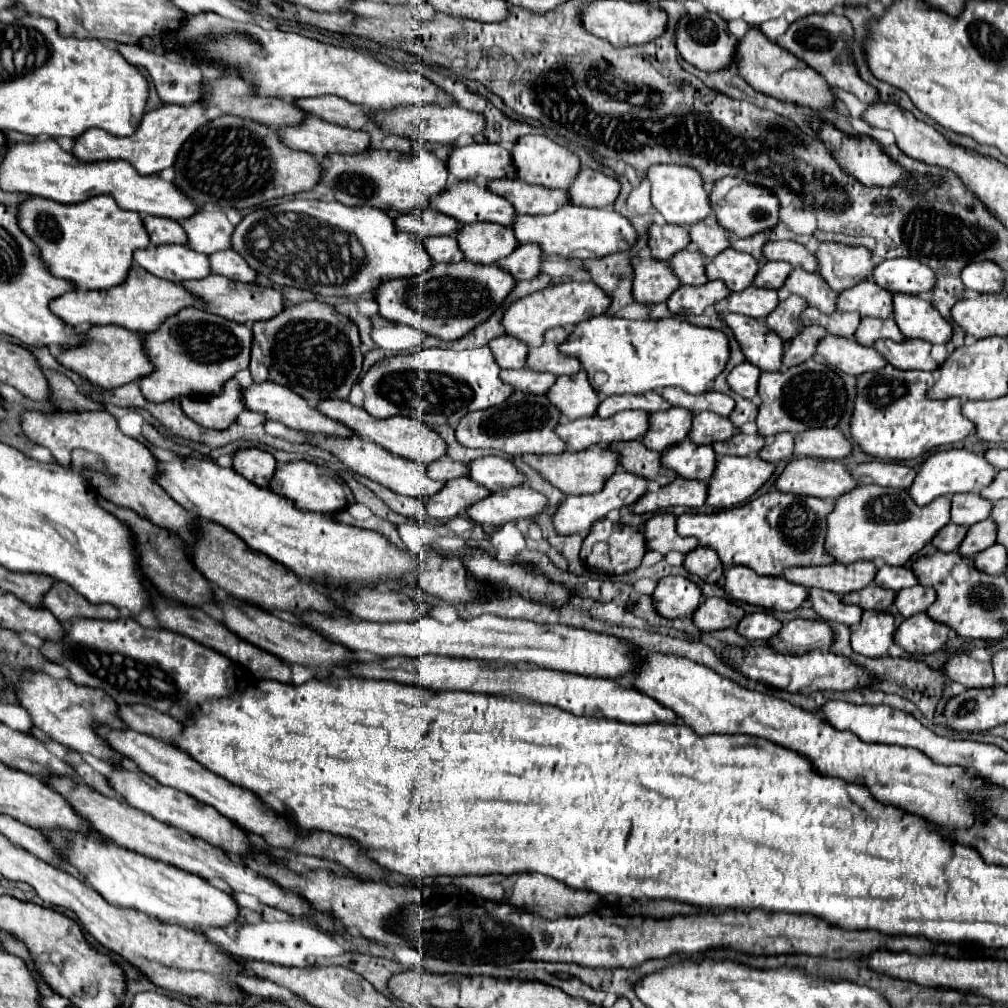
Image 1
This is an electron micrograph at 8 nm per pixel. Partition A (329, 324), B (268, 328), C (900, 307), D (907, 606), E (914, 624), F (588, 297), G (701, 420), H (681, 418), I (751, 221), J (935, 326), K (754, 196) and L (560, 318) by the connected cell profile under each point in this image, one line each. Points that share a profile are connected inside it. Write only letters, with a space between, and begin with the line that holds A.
A B
C J
D
E
F L
G
H
I K

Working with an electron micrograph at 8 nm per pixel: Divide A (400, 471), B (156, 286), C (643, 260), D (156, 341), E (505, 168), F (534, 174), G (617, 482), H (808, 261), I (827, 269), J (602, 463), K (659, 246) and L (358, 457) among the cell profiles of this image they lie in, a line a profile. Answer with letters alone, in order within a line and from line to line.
A L
B
C
D
E
F
G
H
I
J
K

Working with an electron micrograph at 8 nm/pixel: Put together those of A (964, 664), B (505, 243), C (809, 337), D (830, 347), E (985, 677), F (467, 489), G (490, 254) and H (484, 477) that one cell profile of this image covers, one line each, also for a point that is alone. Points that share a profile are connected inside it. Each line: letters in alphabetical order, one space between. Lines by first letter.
A E
B G
C
D
F
H

